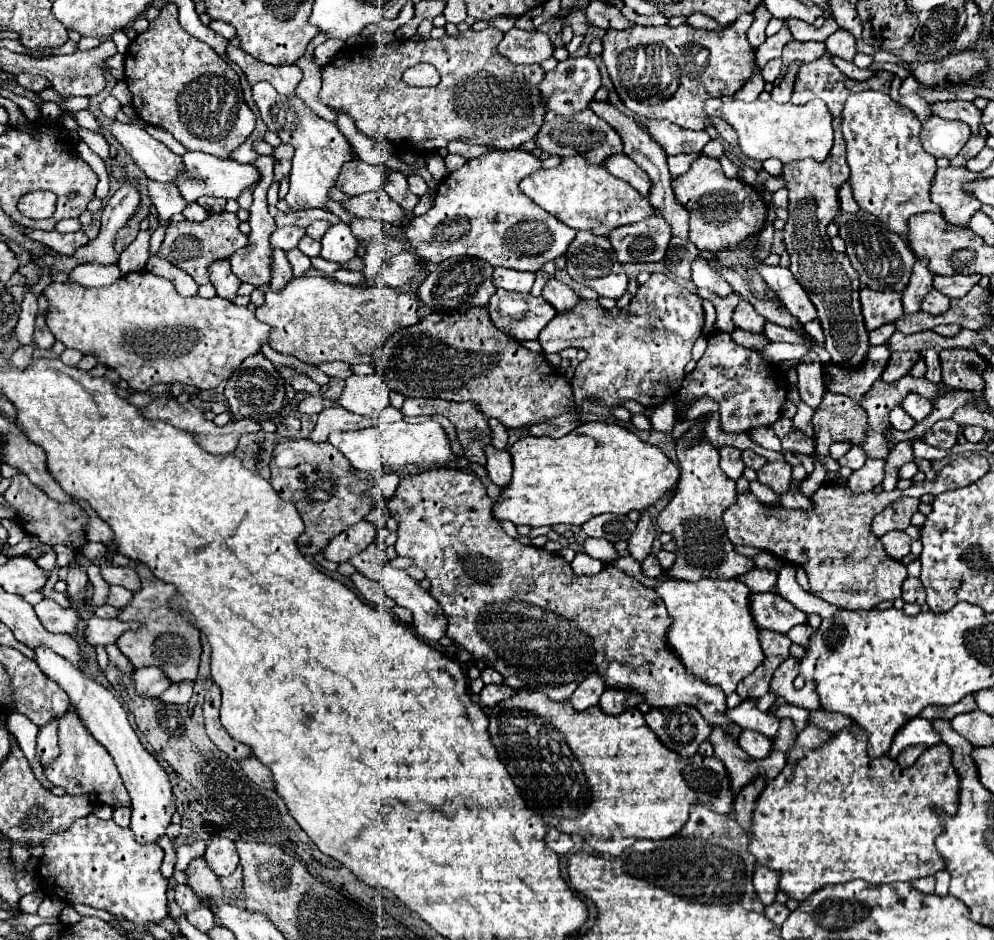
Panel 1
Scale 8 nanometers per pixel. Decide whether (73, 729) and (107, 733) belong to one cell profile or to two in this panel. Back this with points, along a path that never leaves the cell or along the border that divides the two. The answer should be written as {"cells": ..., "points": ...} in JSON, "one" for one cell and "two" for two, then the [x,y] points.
{"cells":"two","points":[[77,713],[83,720],[85,727],[89,729],[90,734],[101,743],[113,758],[121,774],[122,782],[129,792],[132,802],[131,806]]}

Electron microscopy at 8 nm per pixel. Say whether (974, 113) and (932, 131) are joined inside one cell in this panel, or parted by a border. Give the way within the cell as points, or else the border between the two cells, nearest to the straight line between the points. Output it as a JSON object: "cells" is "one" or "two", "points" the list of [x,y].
{"cells":"two","points":[[932,112],[935,115],[941,116],[942,118],[948,120],[959,120],[963,123],[966,123],[971,128],[972,136]]}

